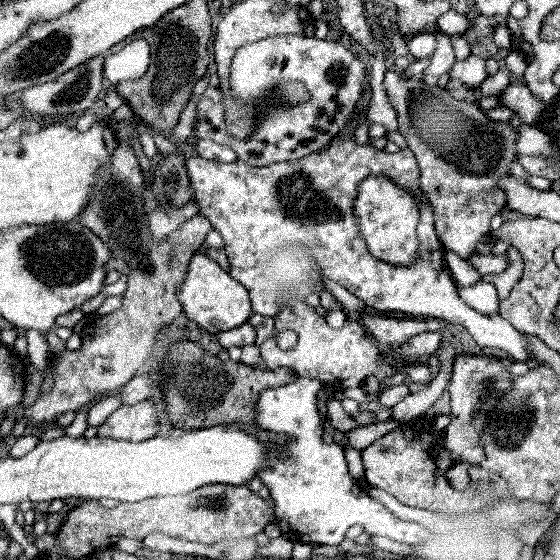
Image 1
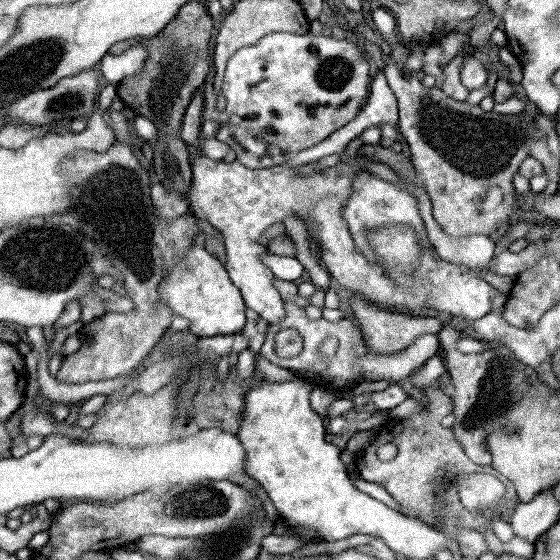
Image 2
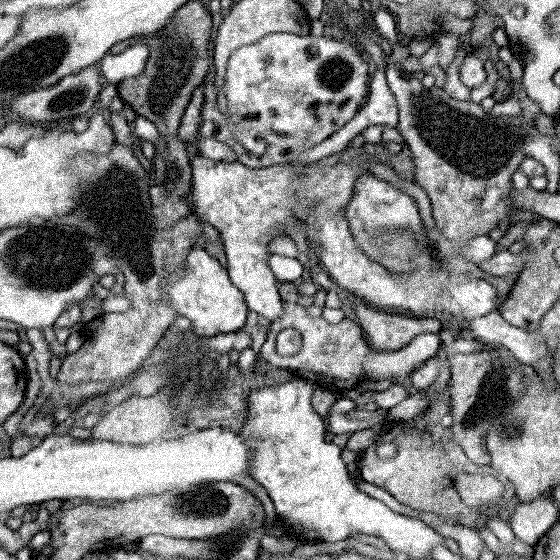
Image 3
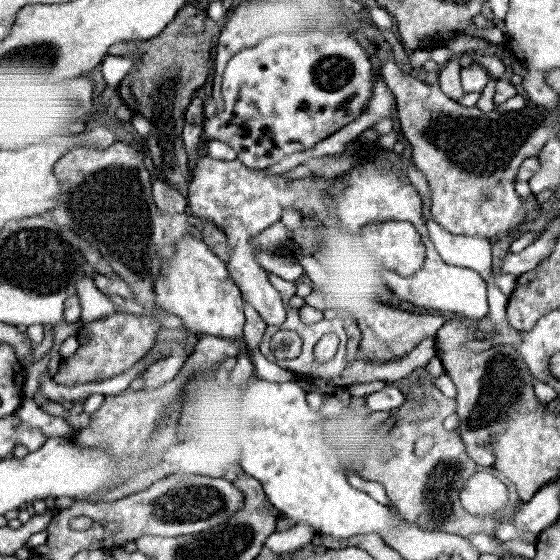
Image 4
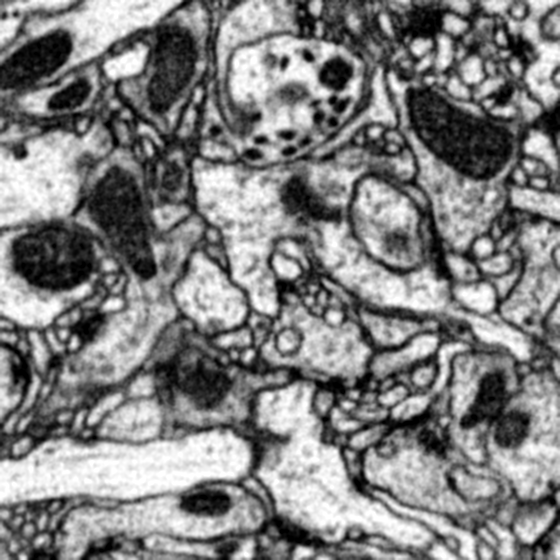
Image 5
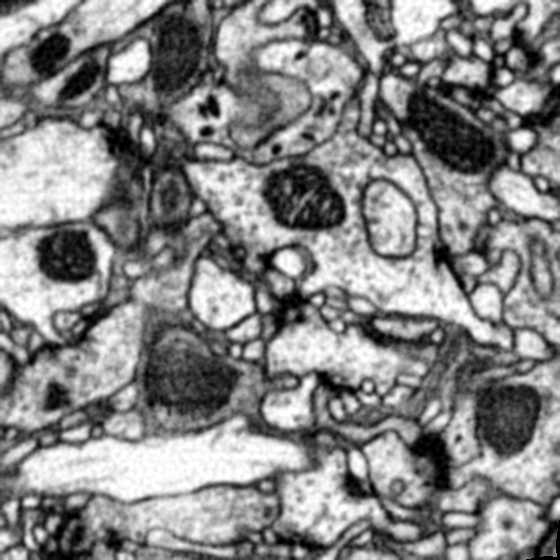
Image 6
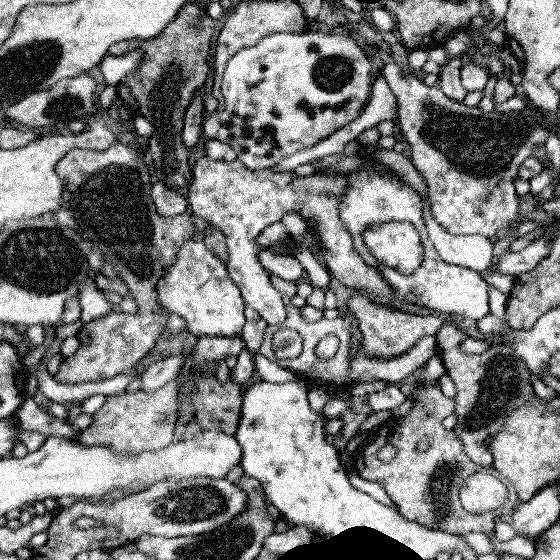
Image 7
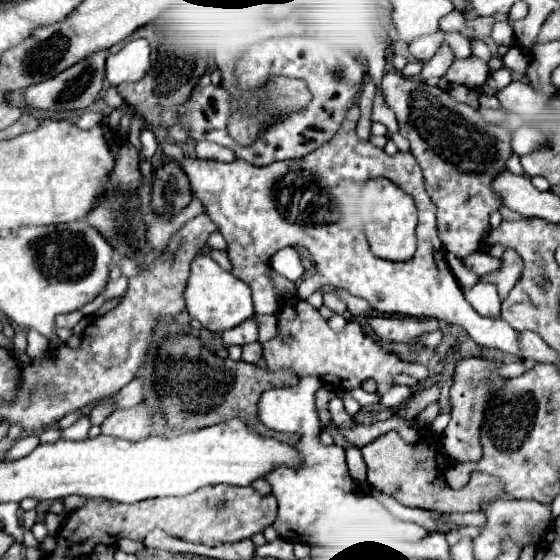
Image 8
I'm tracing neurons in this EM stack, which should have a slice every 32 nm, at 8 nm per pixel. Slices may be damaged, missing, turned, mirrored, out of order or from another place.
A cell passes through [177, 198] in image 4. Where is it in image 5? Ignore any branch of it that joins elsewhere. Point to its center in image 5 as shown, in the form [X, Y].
[166, 214]

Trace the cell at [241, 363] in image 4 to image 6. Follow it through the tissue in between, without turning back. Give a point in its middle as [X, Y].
[254, 352]

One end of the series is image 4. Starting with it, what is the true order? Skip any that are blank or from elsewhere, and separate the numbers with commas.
4, 7, 2, 3, 5, 1, 8, 6

